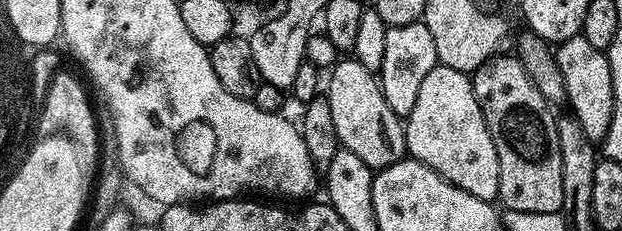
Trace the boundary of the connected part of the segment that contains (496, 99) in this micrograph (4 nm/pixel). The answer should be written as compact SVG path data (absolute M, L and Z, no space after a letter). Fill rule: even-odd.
M496 52L486 58L473 72L475 95L481 104L489 136L493 136L493 148L497 148L499 161L498 201L509 210L534 214L557 214L563 208L561 188L561 144L557 136L557 118L551 115L552 107L537 92L533 80L525 72L523 63L514 53Z

